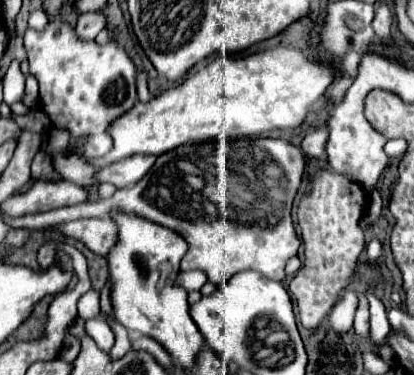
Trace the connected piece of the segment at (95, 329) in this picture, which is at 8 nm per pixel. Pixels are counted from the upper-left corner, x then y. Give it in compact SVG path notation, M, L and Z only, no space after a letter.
M99 313L97 317L89 319L89 321L85 323L85 329L87 329L87 333L97 341L97 345L99 345L103 351L109 351L109 349L113 347L113 343L115 343L115 333L113 333L113 329L111 329L109 323L107 323L107 315L105 315L105 313Z

